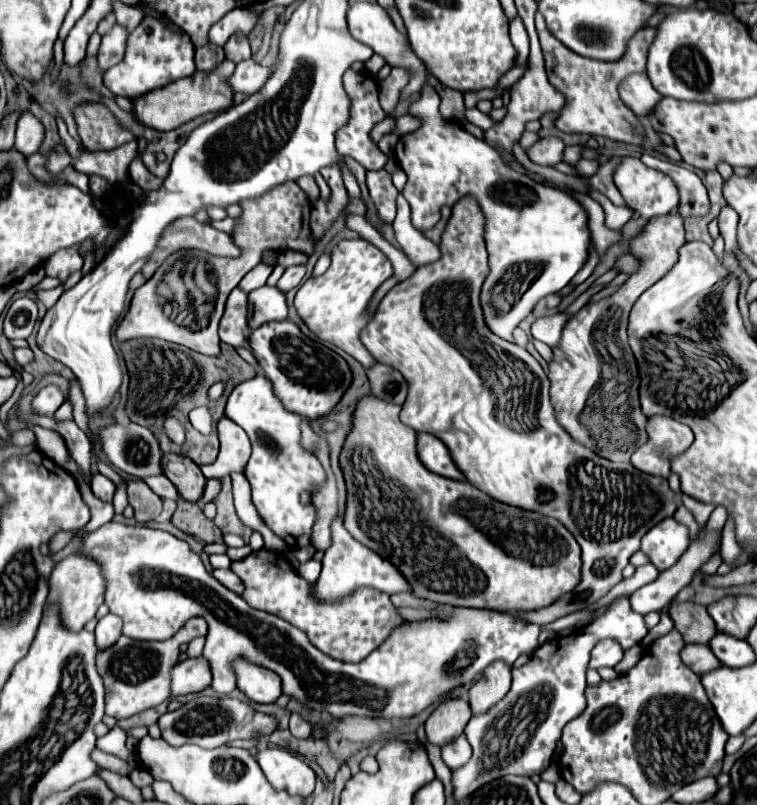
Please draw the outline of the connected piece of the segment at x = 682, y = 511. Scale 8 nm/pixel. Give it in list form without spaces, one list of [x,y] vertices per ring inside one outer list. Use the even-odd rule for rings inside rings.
[[[682,504],[678,506],[678,510],[674,512],[674,518],[678,520],[678,522],[682,522],[682,524],[686,524],[688,528],[690,528],[690,538],[694,538],[694,534],[698,532],[698,524],[696,524],[696,520],[694,520],[694,516],[692,516],[692,512],[688,510],[688,508],[684,508]]]

